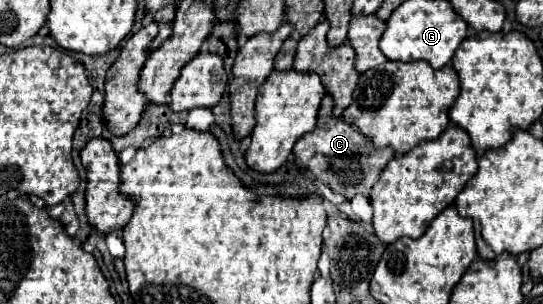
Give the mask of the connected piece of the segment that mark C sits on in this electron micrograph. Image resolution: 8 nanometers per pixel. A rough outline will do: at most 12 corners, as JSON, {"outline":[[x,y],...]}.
{"outline":[[323,97],[295,161],[345,199],[369,195],[395,151]]}

